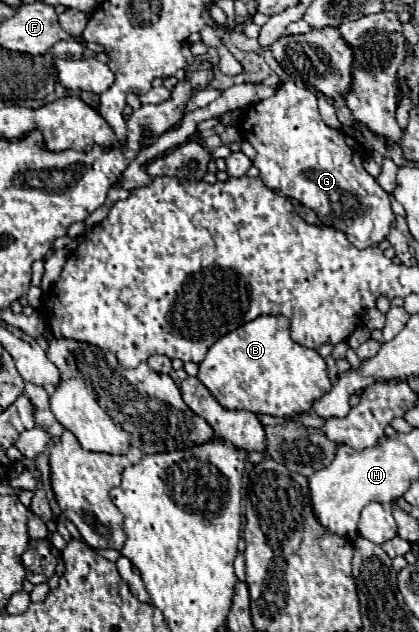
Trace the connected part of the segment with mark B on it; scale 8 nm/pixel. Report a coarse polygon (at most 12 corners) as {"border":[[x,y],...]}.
{"border":[[284,315],[220,337],[198,379],[222,407],[308,413],[332,389]]}

